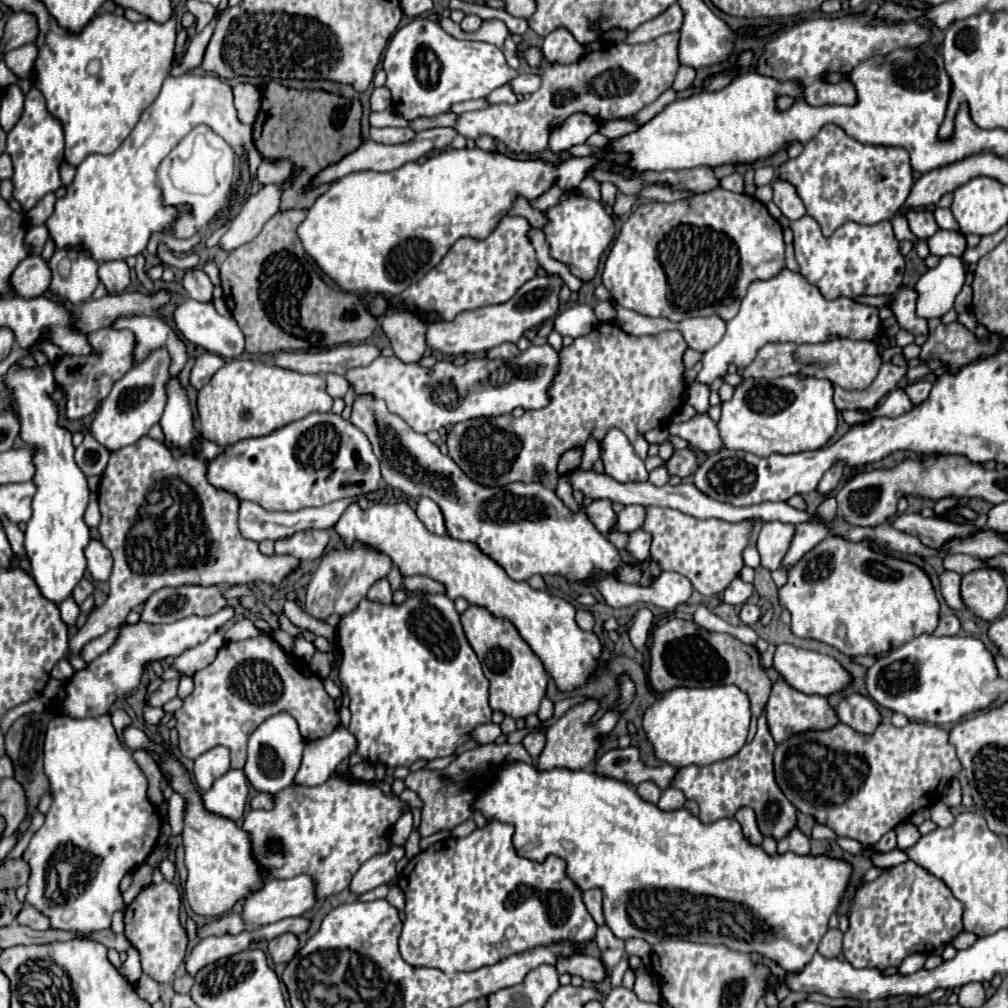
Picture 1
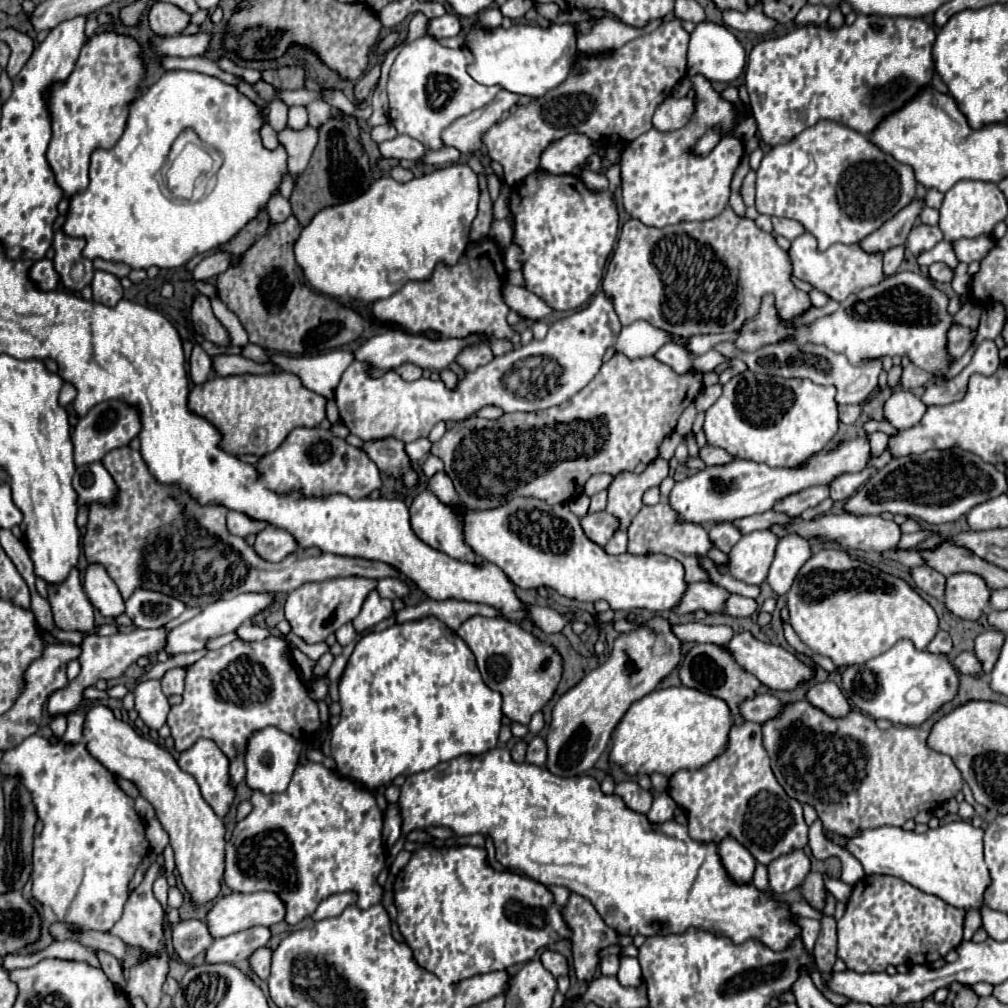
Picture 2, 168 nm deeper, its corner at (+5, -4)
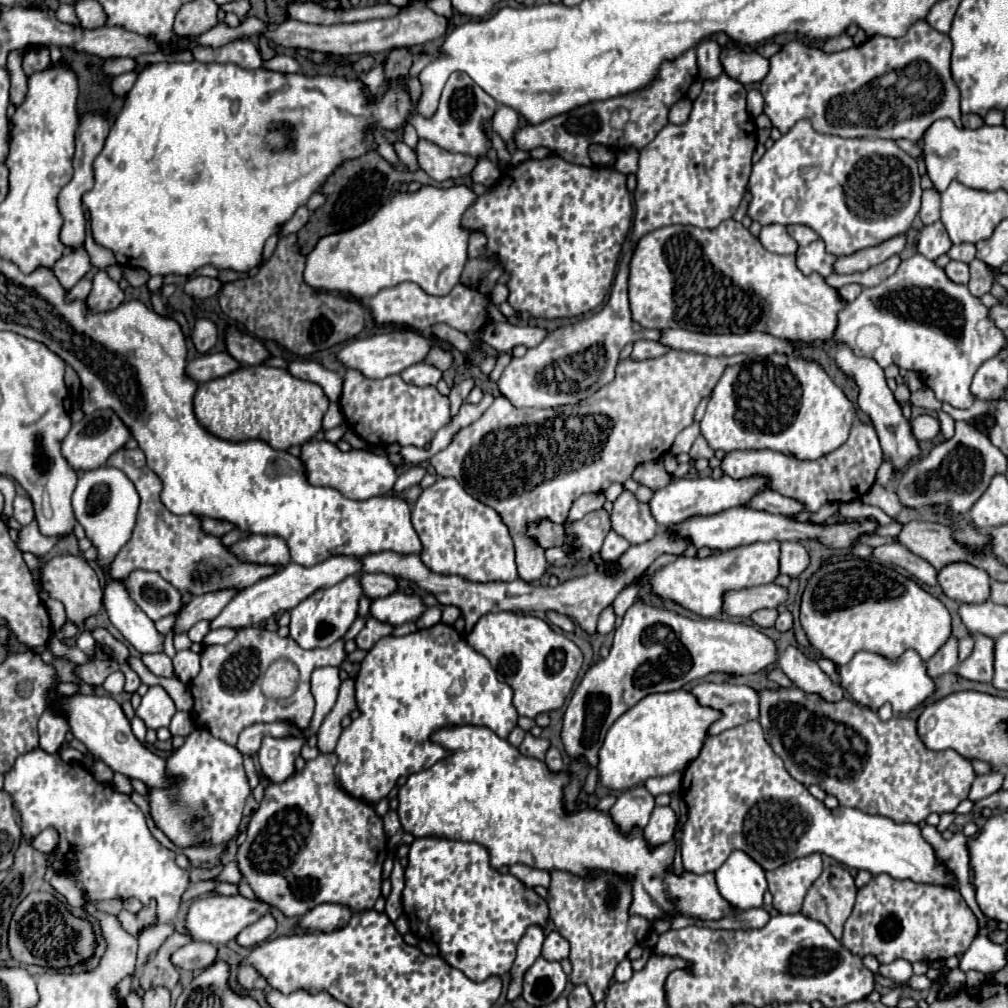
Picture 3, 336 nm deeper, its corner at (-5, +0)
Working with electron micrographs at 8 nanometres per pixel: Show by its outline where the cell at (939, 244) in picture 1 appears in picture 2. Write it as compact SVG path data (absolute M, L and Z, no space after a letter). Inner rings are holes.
M983 235L979 239L961 239L961 241L953 241L951 243L955 255L959 261L963 263L971 263L971 261L981 261L985 257L985 253L993 247L993 241L989 235Z

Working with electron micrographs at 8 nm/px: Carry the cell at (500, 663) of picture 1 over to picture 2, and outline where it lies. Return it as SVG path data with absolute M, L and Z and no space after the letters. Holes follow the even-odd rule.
M469 617L457 629L457 635L473 651L483 681L493 691L501 693L503 713L511 721L529 725L531 715L543 709L543 705L553 697L557 683L561 679L563 667L557 651L553 647L543 645L531 631L525 631L521 625L507 621L503 617Z

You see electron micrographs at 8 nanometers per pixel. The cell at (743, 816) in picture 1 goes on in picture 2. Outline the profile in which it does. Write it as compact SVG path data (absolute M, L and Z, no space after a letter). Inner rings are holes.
M725 837L719 843L719 855L721 861L729 873L729 877L737 883L749 883L755 871L755 857L733 837Z

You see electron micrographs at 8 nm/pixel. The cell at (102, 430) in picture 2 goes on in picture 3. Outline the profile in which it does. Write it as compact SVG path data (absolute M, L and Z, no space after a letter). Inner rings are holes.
M111 409L95 411L91 415L85 415L79 423L73 423L71 431L61 441L61 453L65 461L71 465L71 469L75 469L77 473L85 473L103 467L109 455L121 449L127 439L129 439L129 429L119 421L119 417Z

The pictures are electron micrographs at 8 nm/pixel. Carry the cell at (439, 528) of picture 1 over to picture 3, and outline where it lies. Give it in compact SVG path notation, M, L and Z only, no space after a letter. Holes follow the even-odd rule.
M439 477L431 487L423 489L411 519L423 545L419 559L433 573L459 575L475 583L509 583L517 579L515 547L507 525L493 507L473 499L455 479Z

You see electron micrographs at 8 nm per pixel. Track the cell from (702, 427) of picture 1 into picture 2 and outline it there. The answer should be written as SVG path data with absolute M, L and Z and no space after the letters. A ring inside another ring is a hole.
M705 445L699 449L699 457L703 459L705 465L725 465L731 461L731 455L721 449L721 447L713 447L713 445Z

